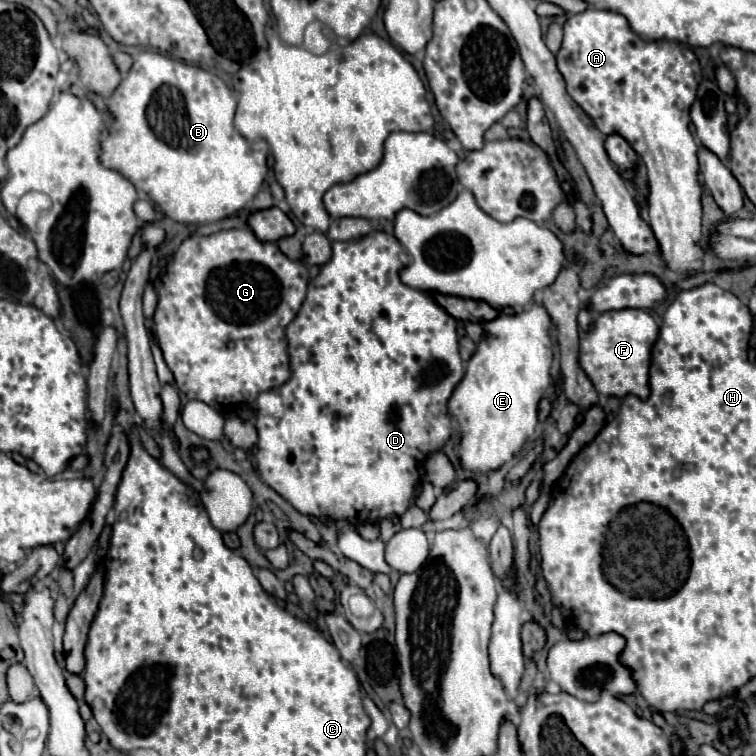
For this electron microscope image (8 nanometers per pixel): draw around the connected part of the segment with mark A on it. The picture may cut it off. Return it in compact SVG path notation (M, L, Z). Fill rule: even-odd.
M586 9L570 15L564 23L564 43L556 55L558 71L566 81L568 95L586 111L594 125L604 135L618 133L638 153L646 167L648 179L648 221L654 237L660 243L662 259L676 273L688 273L702 267L702 185L698 179L698 145L690 133L690 105L702 79L702 69L684 43L676 41L646 41L636 35L624 15L604 9Z

